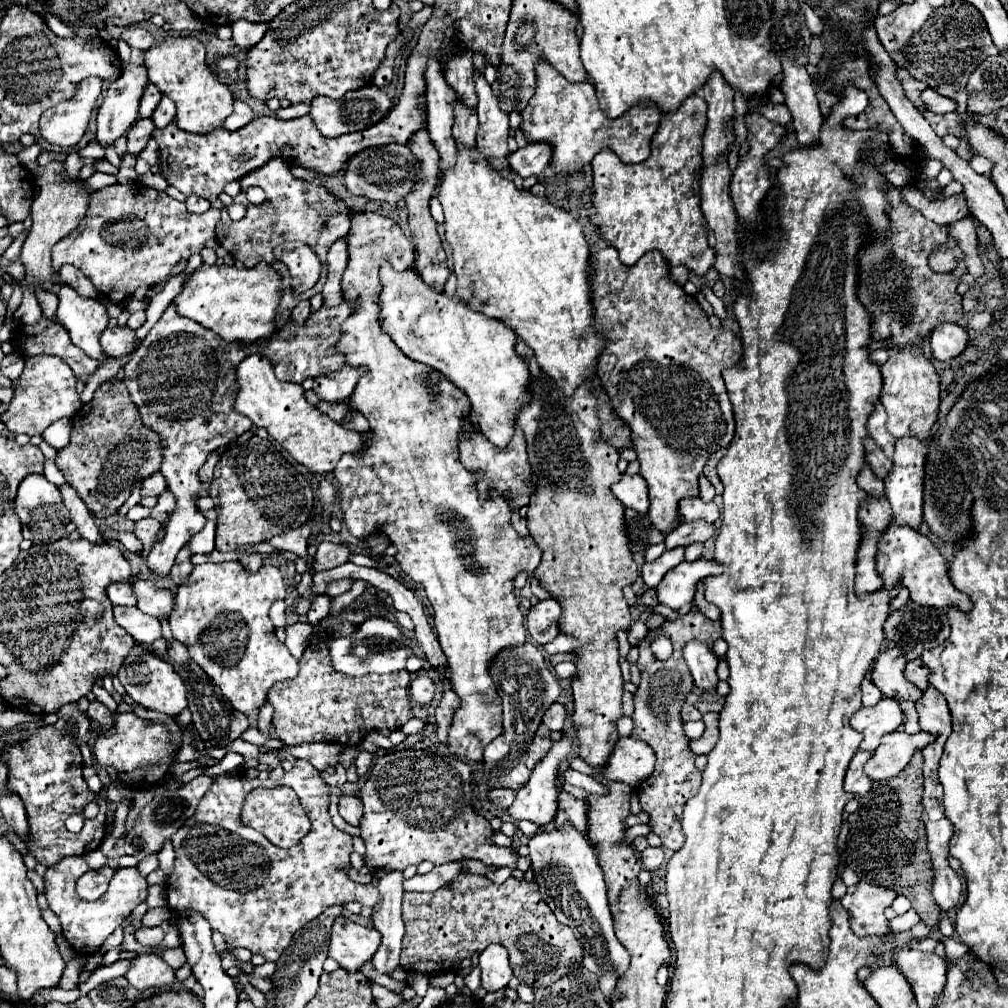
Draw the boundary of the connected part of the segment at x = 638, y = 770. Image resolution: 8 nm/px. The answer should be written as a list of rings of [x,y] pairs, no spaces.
[[[620,737],[604,767],[592,769],[580,757],[574,757],[570,761],[570,767],[590,777],[600,773],[610,781],[622,781],[630,787],[636,787],[642,779],[646,779],[654,771],[654,751],[650,749],[648,743],[642,743],[630,737]]]

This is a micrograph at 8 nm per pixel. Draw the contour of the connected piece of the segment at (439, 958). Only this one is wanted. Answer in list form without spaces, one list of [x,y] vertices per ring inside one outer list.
[[[460,873],[458,879],[448,883],[446,887],[432,893],[414,893],[406,891],[402,901],[402,919],[406,925],[406,935],[402,941],[402,957],[400,965],[410,973],[446,973],[456,971],[462,959],[472,957],[474,953],[484,951],[492,943],[500,943],[508,949],[510,965],[514,977],[528,985],[530,989],[550,987],[550,983],[562,979],[562,975],[574,973],[574,965],[582,963],[582,945],[570,931],[570,927],[556,921],[548,903],[542,899],[538,885],[528,883],[524,879],[508,877],[502,885],[496,885],[486,875],[476,873]]]

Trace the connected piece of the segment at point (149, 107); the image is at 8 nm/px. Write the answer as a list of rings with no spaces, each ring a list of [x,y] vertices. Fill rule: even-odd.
[[[146,83],[140,99],[140,117],[150,117],[160,99],[162,99],[162,93],[158,91],[158,87],[154,87],[152,83]]]

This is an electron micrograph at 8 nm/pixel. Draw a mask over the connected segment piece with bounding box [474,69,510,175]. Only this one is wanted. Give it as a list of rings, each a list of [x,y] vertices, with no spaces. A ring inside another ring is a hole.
[[[474,69],[474,83],[476,83],[476,93],[478,93],[478,105],[476,113],[480,119],[480,129],[478,129],[478,147],[484,149],[484,155],[492,159],[494,169],[502,171],[504,175],[510,175],[510,167],[506,161],[508,155],[508,115],[500,111],[498,99],[494,97],[488,81],[484,75]]]

